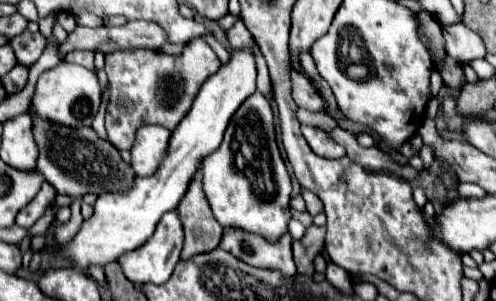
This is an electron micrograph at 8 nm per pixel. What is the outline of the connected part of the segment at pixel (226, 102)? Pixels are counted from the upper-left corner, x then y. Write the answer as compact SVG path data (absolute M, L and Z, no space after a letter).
M234 50L230 62L202 84L192 108L172 132L164 160L158 166L158 170L148 178L136 176L130 192L100 194L92 218L84 220L76 238L68 246L64 246L56 256L68 258L76 268L88 270L90 264L104 266L106 262L118 260L124 252L142 246L154 234L162 214L178 208L194 174L198 172L200 162L220 146L232 114L254 92L256 92L254 54L250 50Z

